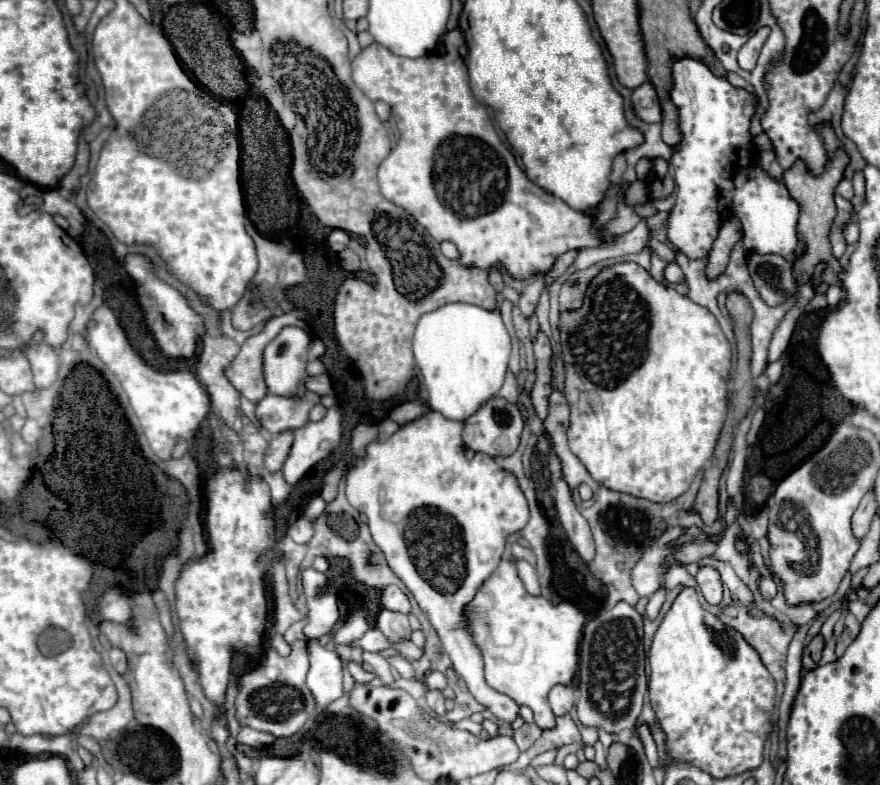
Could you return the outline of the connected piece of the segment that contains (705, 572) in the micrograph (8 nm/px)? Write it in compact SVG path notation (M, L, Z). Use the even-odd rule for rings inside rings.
M701 567L701 571L695 575L695 579L699 581L701 593L709 603L721 603L721 595L723 595L723 587L721 587L721 579L719 573L713 567Z

